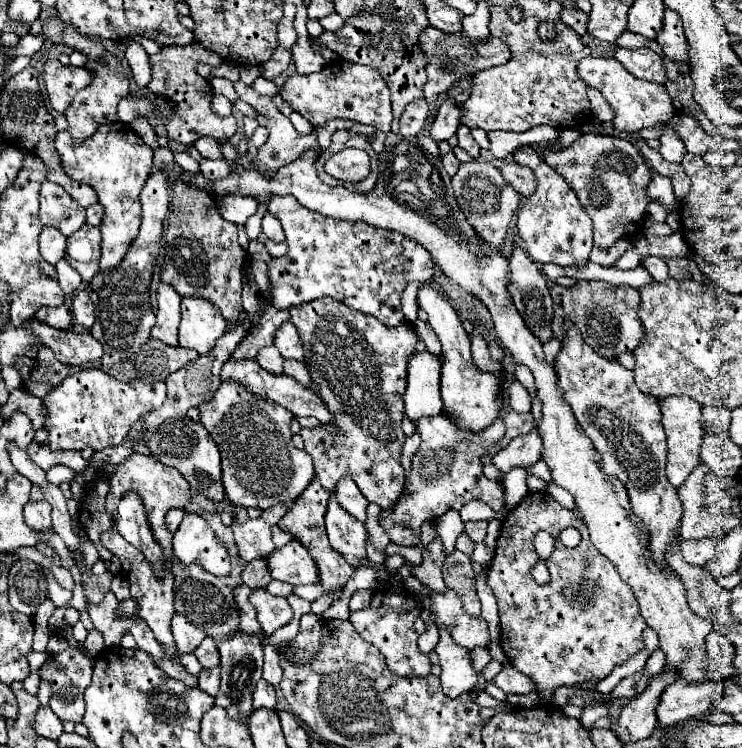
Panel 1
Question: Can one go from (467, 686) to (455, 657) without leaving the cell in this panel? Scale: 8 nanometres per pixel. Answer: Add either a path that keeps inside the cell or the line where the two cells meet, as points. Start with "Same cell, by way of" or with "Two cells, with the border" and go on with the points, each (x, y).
Same cell, by way of (458, 672)

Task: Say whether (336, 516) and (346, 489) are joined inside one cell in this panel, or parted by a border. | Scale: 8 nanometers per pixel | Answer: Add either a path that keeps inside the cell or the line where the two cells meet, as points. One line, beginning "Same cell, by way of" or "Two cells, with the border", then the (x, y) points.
Two cells, with the border (333, 492), (339, 506), (342, 506), (343, 510), (346, 510), (352, 517), (357, 518), (359, 522), (364, 523)

